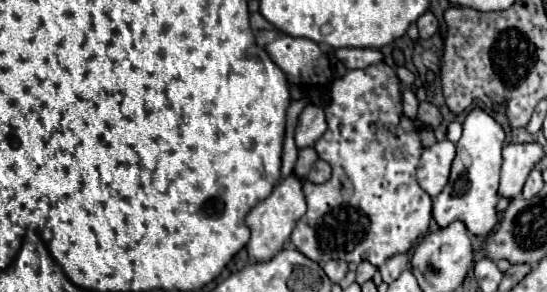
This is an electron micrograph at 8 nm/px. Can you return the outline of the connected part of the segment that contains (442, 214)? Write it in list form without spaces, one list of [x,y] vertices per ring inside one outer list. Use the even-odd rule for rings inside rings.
[[[475,107],[467,111],[463,121],[463,135],[455,143],[455,159],[451,163],[451,175],[445,189],[433,199],[433,217],[439,227],[447,227],[455,219],[463,221],[473,235],[485,237],[497,225],[495,205],[499,201],[499,171],[501,171],[501,149],[505,141],[505,131],[493,115]]]

